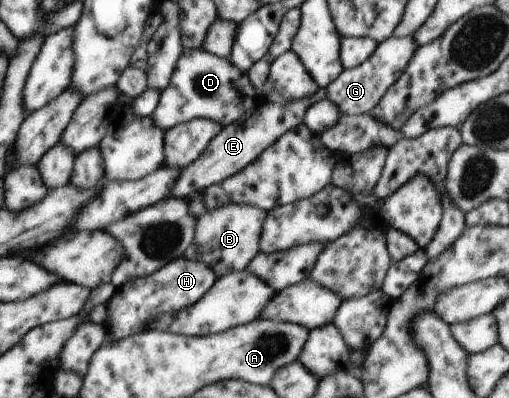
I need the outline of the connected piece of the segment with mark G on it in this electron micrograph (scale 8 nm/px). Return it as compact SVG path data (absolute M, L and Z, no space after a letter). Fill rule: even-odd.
M393 35L386 42L379 43L362 64L340 71L338 78L326 86L325 98L330 100L342 115L368 113L376 106L386 89L400 78L417 47L414 37Z

